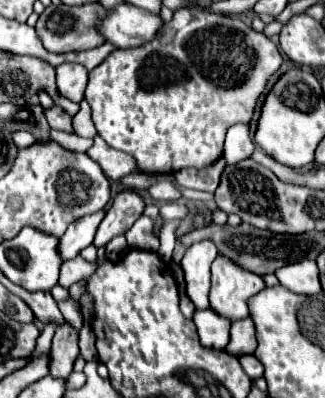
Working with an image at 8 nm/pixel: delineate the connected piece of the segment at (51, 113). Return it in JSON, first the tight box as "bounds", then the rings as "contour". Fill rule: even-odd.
{"bounds":[46,107,74,133],"contour":[[[52,107],[46,111],[46,119],[50,123],[52,129],[58,129],[58,131],[66,131],[66,133],[74,133],[74,127],[72,127],[72,117],[62,111],[60,107]]]}

